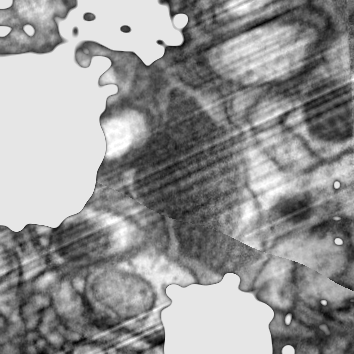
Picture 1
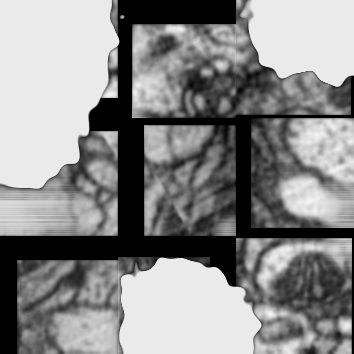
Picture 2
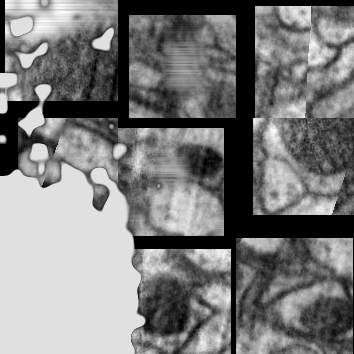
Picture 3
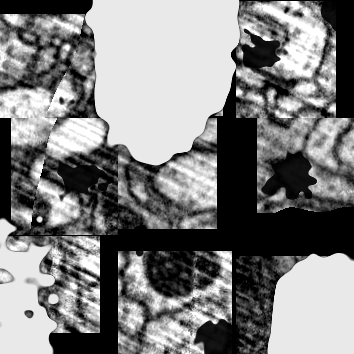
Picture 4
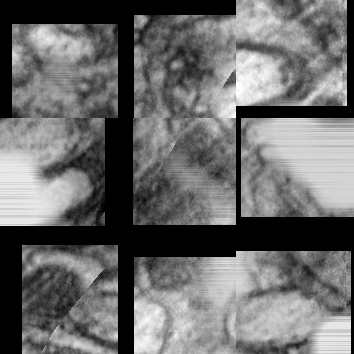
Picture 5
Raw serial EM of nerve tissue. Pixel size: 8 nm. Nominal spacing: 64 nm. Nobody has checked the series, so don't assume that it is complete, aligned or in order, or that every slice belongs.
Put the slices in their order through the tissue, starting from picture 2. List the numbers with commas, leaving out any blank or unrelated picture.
2, 5, 4, 1, 3

